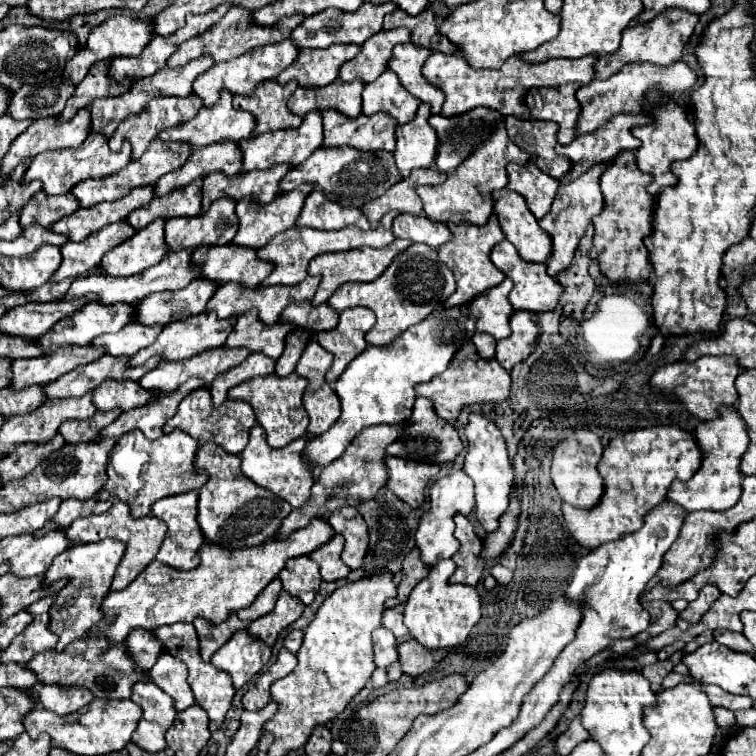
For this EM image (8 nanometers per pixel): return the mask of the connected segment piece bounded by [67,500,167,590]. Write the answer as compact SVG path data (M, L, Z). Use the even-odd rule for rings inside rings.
M117 500L107 512L103 514L91 514L91 516L85 516L85 518L77 518L71 526L69 526L69 538L75 540L75 542L99 542L103 538L115 538L115 540L123 540L127 544L127 550L125 550L125 556L117 568L117 574L115 574L115 580L111 584L111 590L121 590L125 588L129 582L133 582L137 578L137 574L145 568L145 564L149 564L151 560L155 560L161 544L163 544L163 538L165 538L165 522L163 520L157 520L157 518L133 518L129 516L129 504Z

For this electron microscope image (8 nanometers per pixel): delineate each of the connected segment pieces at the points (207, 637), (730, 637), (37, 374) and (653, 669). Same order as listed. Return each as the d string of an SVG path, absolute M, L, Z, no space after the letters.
M235 612L229 614L229 618L225 620L225 624L209 624L203 618L197 618L195 622L197 634L199 634L199 644L201 644L201 658L205 662L211 660L211 656L215 654L215 650L219 650L237 630L247 628L249 622L239 620Z
M717 630L717 632L713 632L713 636L715 636L715 642L719 642L731 650L753 654L753 646L747 642L747 638L741 632L737 634L737 632L729 632L729 630Z
M77 346L77 348L57 348L53 356L15 360L11 386L21 390L33 384L49 384L59 376L101 358L103 354L105 352L97 352L97 348Z
M665 660L665 662L657 662L657 664L651 664L651 666L645 666L643 668L643 676L651 682L651 690L657 694L661 690L661 682L663 678L673 670L673 662L671 660Z

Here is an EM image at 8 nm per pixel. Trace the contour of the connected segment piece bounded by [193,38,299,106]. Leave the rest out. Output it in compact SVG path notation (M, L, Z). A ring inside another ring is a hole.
M283 40L281 44L269 44L269 46L261 46L261 48L253 48L251 52L247 52L245 56L227 60L225 64L215 64L213 68L209 68L207 72L203 72L201 76L197 76L195 84L193 84L193 92L203 100L205 106L211 106L219 100L219 90L227 88L233 94L243 94L249 96L257 84L269 80L269 78L277 78L281 70L285 70L295 56L299 54L297 44L293 44L293 40Z

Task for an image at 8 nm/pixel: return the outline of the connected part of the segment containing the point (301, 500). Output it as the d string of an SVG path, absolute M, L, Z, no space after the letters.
M255 424L251 428L249 444L241 452L243 472L255 484L259 484L259 486L275 492L279 498L287 500L293 508L301 508L309 500L309 490L311 490L313 482L315 482L313 472L311 472L311 466L307 462L303 462L303 458L301 458L303 450L305 450L305 444L307 444L307 440L305 438L299 438L297 442L291 442L285 448L277 448L277 450L275 448L269 448L269 444L265 440L265 430L259 424Z

